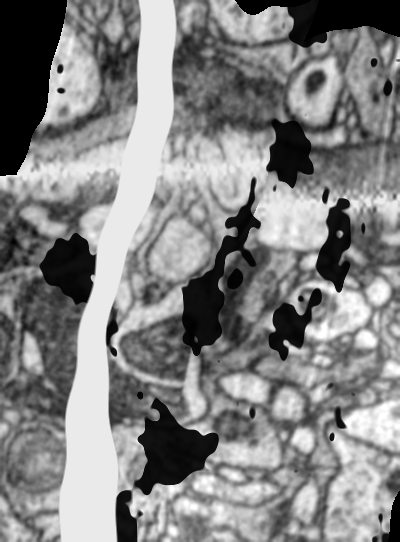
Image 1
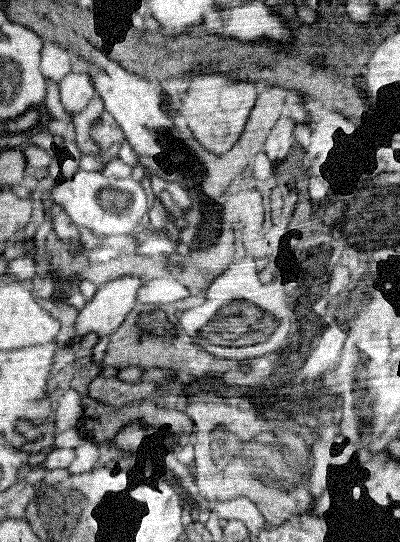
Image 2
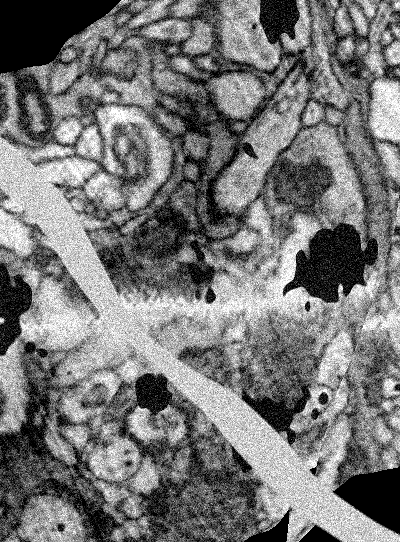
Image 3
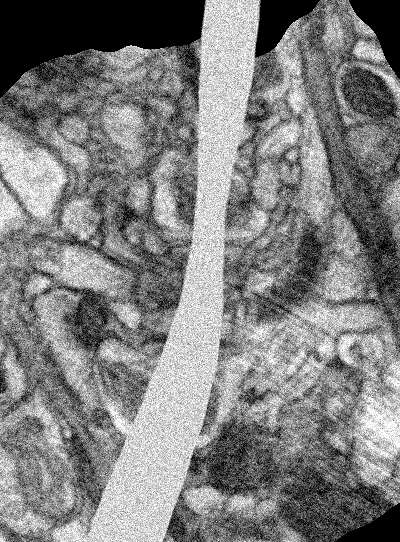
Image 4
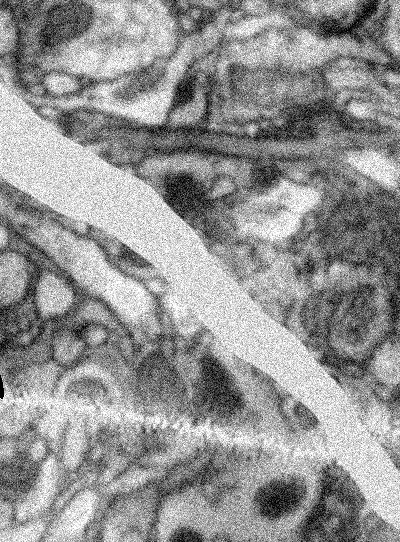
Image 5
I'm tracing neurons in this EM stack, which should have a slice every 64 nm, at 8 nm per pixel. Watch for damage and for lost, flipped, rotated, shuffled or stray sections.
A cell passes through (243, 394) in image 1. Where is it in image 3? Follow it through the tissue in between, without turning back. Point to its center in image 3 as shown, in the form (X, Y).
(255, 217)

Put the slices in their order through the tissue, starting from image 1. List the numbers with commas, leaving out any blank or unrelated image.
1, 2, 4, 3, 5

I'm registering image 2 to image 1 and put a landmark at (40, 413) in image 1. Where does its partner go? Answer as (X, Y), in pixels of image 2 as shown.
(289, 416)

